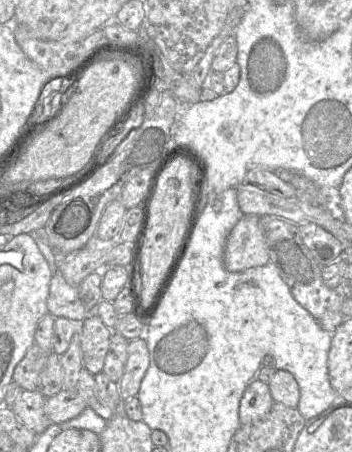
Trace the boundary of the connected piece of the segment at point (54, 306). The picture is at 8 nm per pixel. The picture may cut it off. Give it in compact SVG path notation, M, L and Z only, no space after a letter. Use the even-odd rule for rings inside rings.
M59 270L53 273L49 284L47 308L48 313L55 318L65 317L73 321L83 321L90 314L90 311L86 310L79 298L78 286L68 284Z

